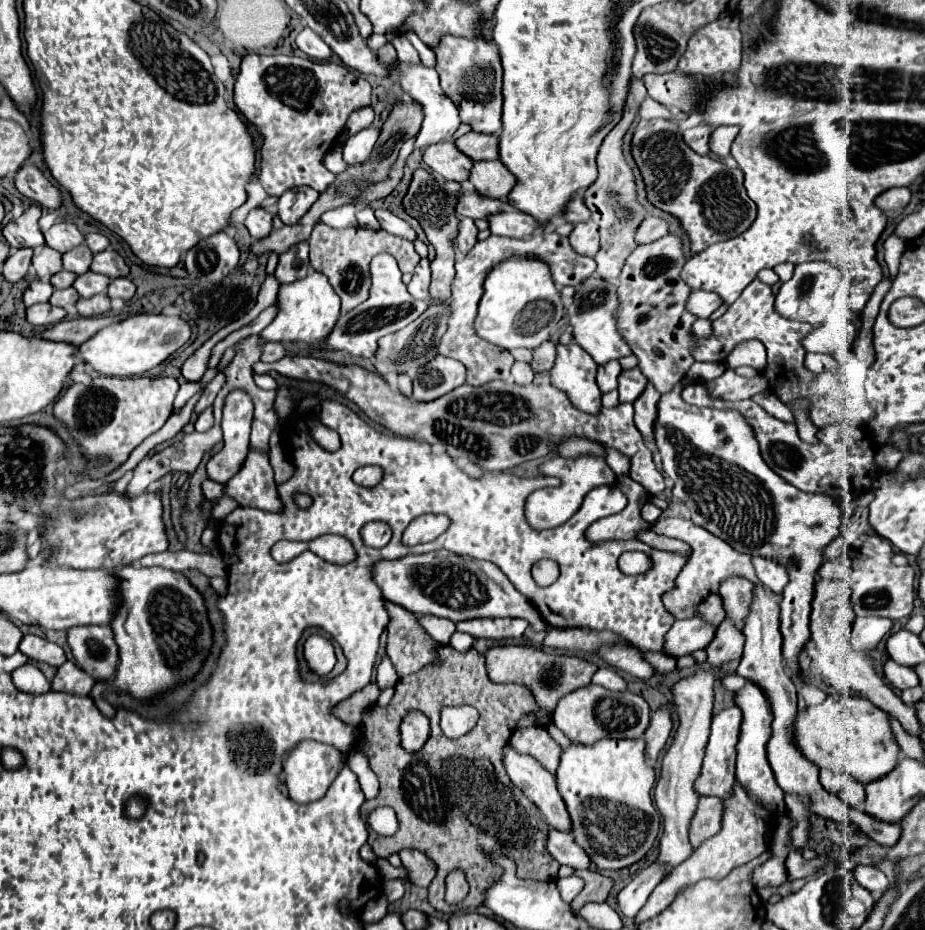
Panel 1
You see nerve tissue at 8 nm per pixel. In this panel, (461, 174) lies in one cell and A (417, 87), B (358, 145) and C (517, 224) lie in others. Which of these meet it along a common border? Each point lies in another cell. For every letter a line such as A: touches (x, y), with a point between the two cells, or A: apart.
A: touches (437, 143)
B: apart
C: apart

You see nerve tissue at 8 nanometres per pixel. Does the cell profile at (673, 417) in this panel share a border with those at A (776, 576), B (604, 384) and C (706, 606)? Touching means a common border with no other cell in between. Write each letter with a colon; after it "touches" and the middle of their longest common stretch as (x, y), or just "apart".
A: touches (780, 565)
B: apart
C: touches (721, 539)

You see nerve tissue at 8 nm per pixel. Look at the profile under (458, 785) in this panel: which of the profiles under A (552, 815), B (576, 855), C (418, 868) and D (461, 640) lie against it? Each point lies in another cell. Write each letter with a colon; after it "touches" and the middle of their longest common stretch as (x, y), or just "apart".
A: touches (518, 787)
B: touches (547, 851)
C: touches (426, 857)
D: touches (459, 649)

